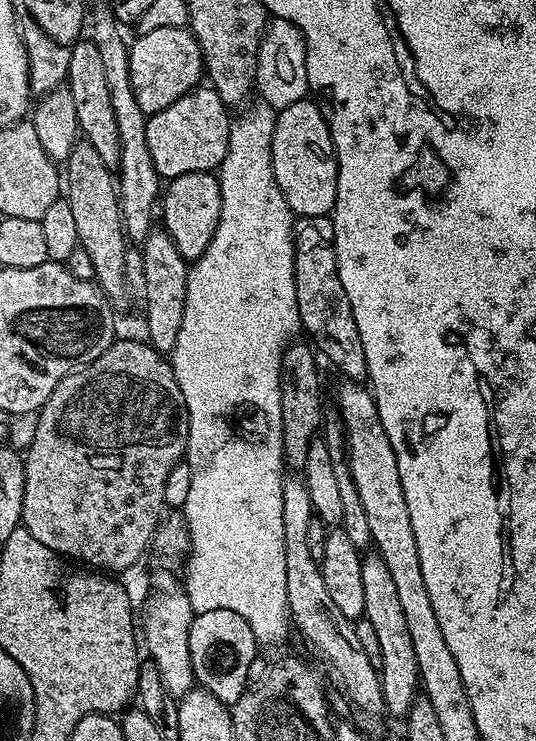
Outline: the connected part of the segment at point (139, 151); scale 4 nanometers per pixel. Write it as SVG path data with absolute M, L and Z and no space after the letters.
M111 7L91 9L90 39L98 46L106 74L106 86L110 89L110 102L114 105L114 119L118 122L118 142L120 143L120 167L118 169L118 191L120 213L124 223L124 234L133 245L143 244L154 227L152 211L157 211L162 196L162 178L154 170L150 158L150 146L146 146L146 126L148 115L134 102L134 86L130 82L129 45L120 37L122 25L112 13Z

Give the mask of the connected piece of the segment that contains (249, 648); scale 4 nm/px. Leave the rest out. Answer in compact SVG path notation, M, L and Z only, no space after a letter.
M206 610L193 615L190 626L190 662L194 666L196 684L214 698L229 706L249 687L247 674L250 662L258 654L258 641L250 622L234 614L234 610Z

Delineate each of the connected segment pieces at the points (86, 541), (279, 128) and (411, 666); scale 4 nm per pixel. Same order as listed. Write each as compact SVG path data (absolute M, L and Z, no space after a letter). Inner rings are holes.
M117 338L112 341L104 353L94 358L92 364L71 372L50 394L35 417L36 429L32 432L32 441L28 444L28 452L24 457L24 493L22 494L22 514L20 519L22 526L42 542L42 546L50 546L56 555L67 558L72 562L79 562L84 566L91 566L96 570L103 570L108 574L120 574L127 568L132 568L140 560L140 555L148 548L148 528L155 529L161 523L160 511L165 511L163 502L163 490L166 485L167 475L170 474L176 463L183 461L186 456L186 445L188 443L188 407L184 401L182 390L174 378L169 357L159 352L151 344L140 340L123 340Z
M305 98L277 111L272 165L278 190L282 190L282 198L286 198L293 217L326 216L335 208L338 194L336 151L326 118L315 99Z
M375 554L365 555L362 559L362 590L366 606L363 619L374 626L378 643L382 650L382 662L378 665L384 711L389 717L407 717L410 706L416 700L421 687L418 674L418 658L414 658L414 645L410 642L410 633L406 627L406 617L402 614L402 605L394 582L390 579L390 570L386 562ZM369 555L369 556L368 556Z

